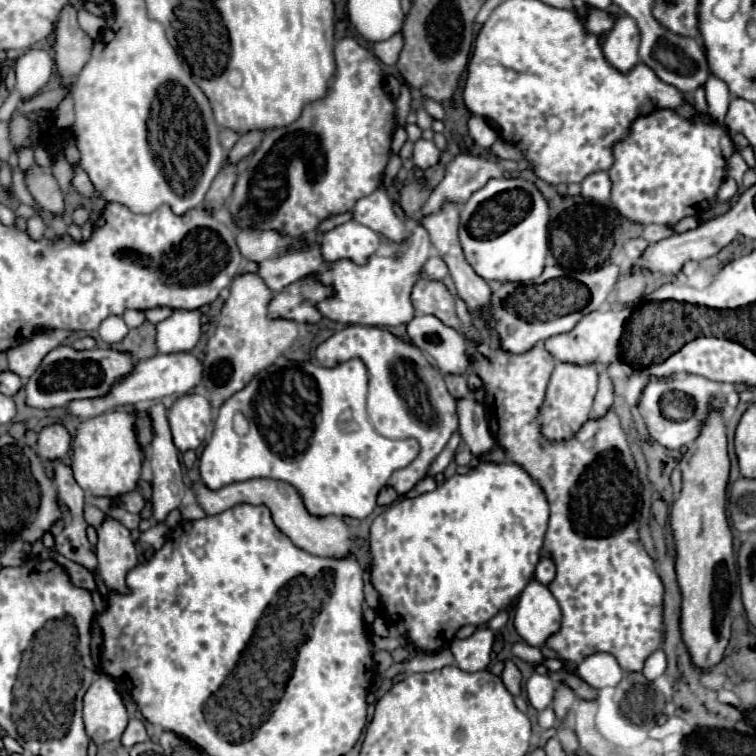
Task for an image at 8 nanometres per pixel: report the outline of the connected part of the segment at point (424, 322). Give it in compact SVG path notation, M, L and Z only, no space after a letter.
M416 315L408 323L410 341L428 353L434 365L446 375L464 375L470 367L470 349L476 347L474 341L466 339L462 331L444 325L434 315Z

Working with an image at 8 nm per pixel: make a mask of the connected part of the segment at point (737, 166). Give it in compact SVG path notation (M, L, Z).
M735 152L728 160L727 175L734 178L738 184L741 184L743 176L748 169L749 166L738 152Z

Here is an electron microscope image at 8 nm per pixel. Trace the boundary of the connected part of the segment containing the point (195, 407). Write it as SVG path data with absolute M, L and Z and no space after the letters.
M186 393L172 401L168 409L168 423L174 437L174 445L184 453L198 449L206 435L212 431L214 409L200 393Z

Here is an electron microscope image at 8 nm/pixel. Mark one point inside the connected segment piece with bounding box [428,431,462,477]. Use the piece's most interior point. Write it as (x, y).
(439, 464)

